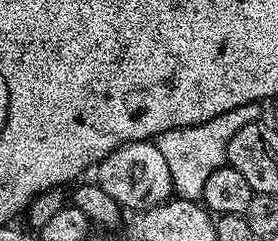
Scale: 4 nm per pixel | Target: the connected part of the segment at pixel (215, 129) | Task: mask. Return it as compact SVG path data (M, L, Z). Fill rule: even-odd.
M259 103L241 105L237 109L229 109L229 113L221 113L221 117L213 117L213 121L173 129L159 136L157 146L161 149L161 157L165 157L166 167L169 169L171 190L178 198L202 200L206 179L213 174L213 169L227 163L229 141L233 141L235 134L245 129L245 125L260 122L259 109Z

